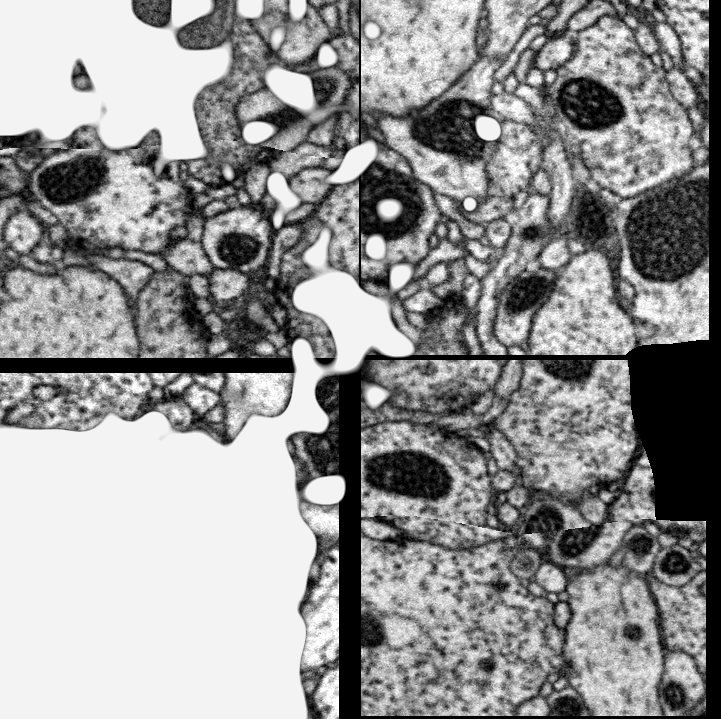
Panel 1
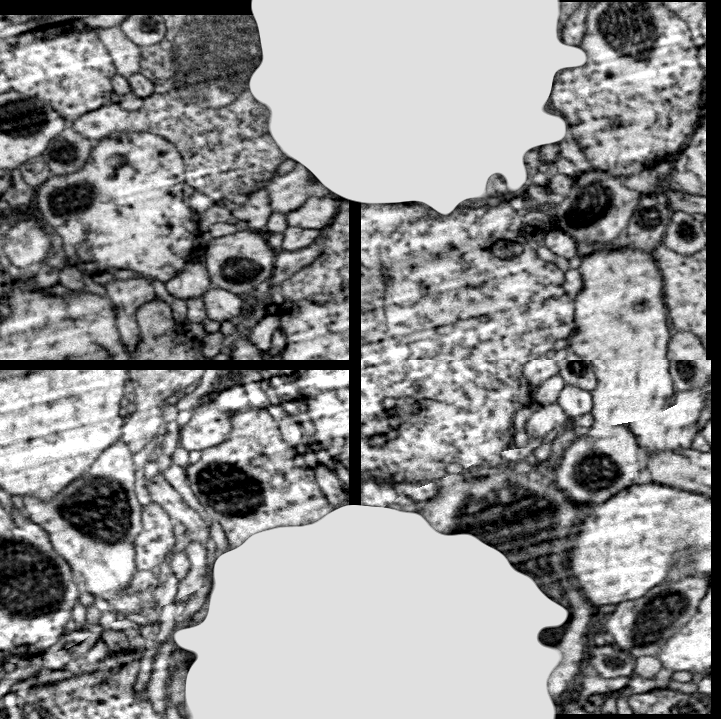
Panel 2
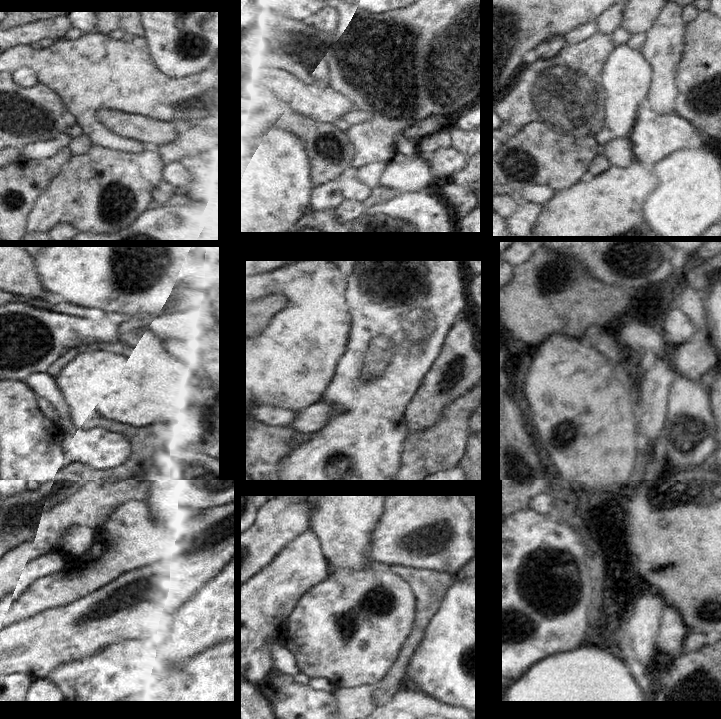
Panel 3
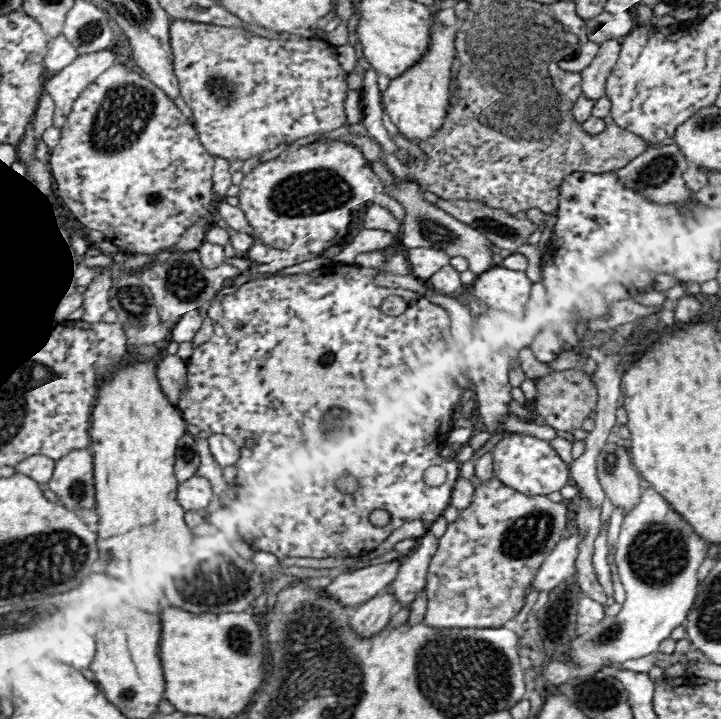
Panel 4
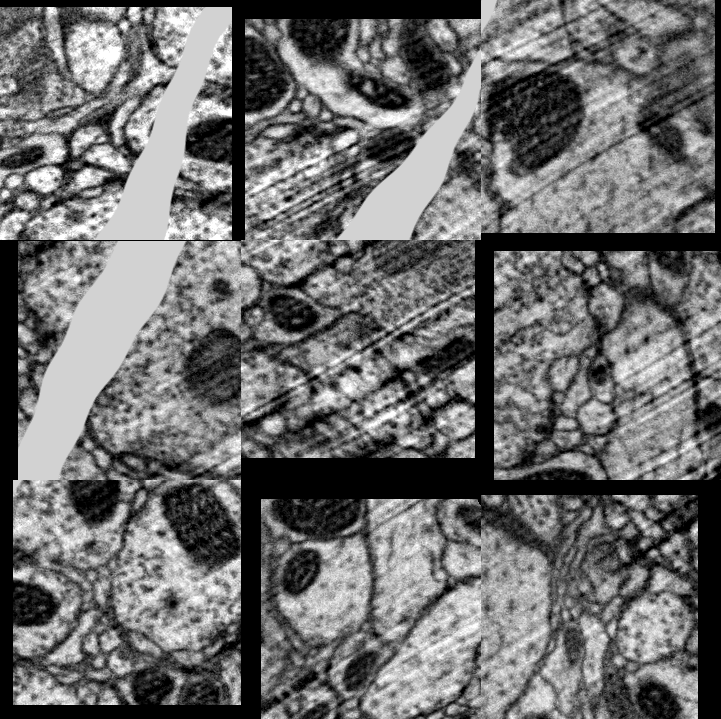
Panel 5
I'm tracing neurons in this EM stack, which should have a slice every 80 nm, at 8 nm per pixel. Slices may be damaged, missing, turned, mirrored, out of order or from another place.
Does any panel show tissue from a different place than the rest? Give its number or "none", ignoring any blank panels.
3

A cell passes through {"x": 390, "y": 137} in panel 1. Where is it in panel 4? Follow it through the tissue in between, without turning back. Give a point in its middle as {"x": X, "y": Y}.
{"x": 658, "y": 553}

